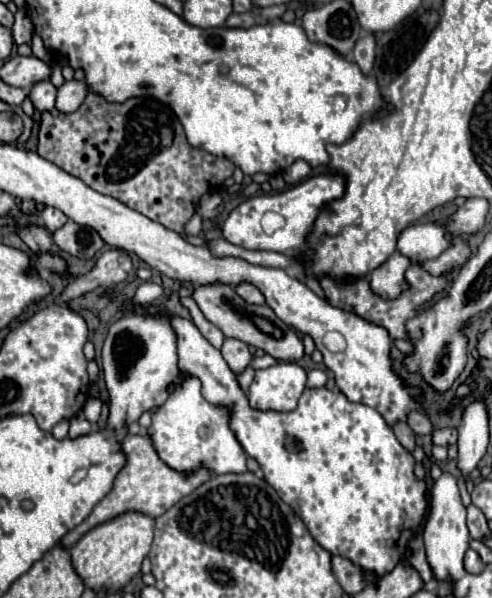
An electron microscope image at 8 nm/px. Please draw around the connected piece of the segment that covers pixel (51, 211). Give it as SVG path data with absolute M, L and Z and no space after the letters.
M44 207L42 219L44 219L44 225L46 225L46 229L50 233L54 233L56 229L60 229L68 221L68 217L60 209L56 209L56 207Z

